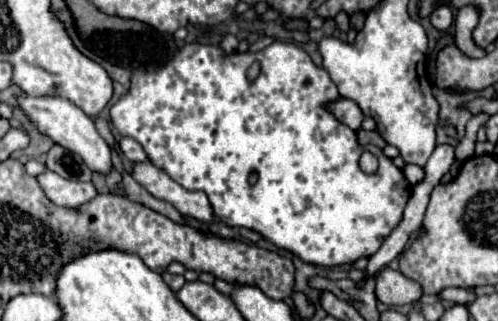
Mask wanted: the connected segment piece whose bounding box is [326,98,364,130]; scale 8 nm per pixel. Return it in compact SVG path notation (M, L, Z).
M338 98L338 100L334 100L334 102L328 102L326 106L328 106L328 110L330 110L342 124L350 126L352 130L360 128L360 122L362 122L364 116L362 116L360 108L356 106L356 102L352 102L352 100L348 100L348 98Z

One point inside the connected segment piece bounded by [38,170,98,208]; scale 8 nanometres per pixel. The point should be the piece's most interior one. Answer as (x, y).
(66, 193)

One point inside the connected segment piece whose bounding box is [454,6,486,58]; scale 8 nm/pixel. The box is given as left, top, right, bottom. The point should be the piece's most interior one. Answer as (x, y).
(467, 18)

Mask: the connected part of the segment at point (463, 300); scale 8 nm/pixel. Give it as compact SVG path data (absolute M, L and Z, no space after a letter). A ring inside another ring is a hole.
M444 288L440 292L440 298L446 302L458 302L458 304L468 304L472 302L476 296L464 288Z

